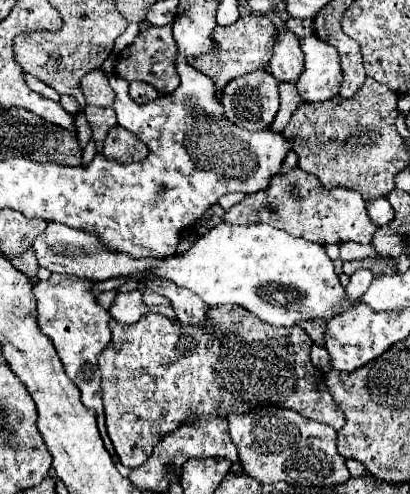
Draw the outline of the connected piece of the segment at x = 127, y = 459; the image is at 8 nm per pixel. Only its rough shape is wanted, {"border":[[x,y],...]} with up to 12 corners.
{"border":[[211,306],[213,330],[109,320],[127,468],[193,414],[275,404],[343,428],[303,328]]}

